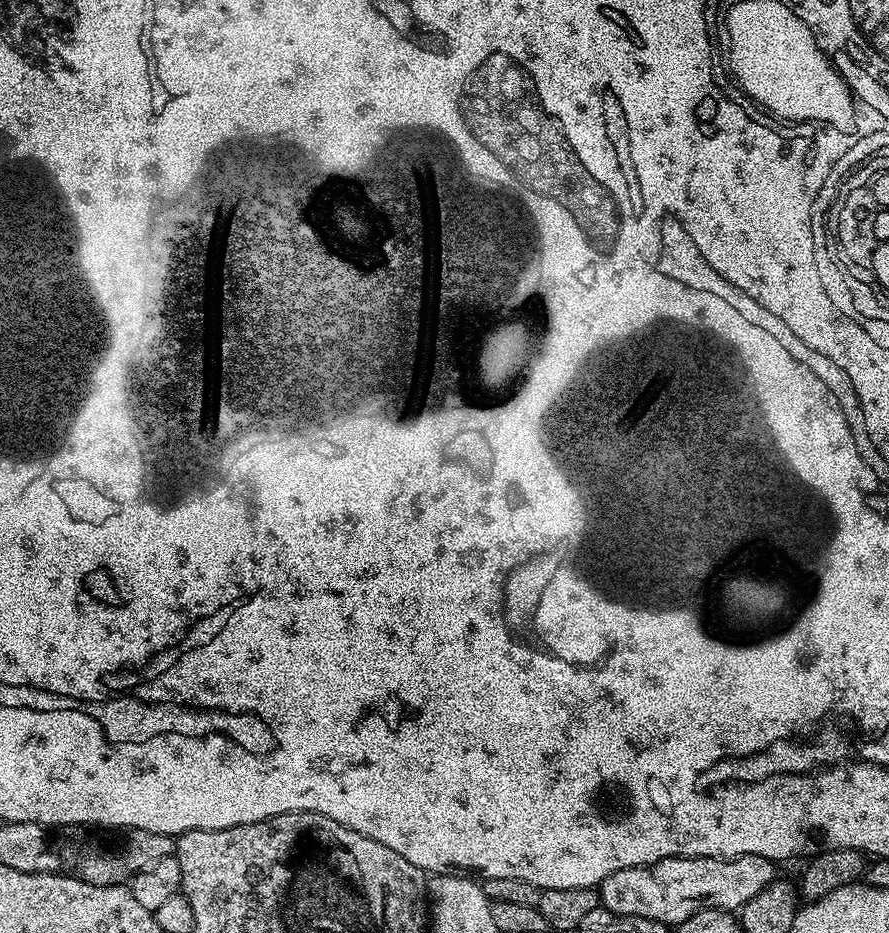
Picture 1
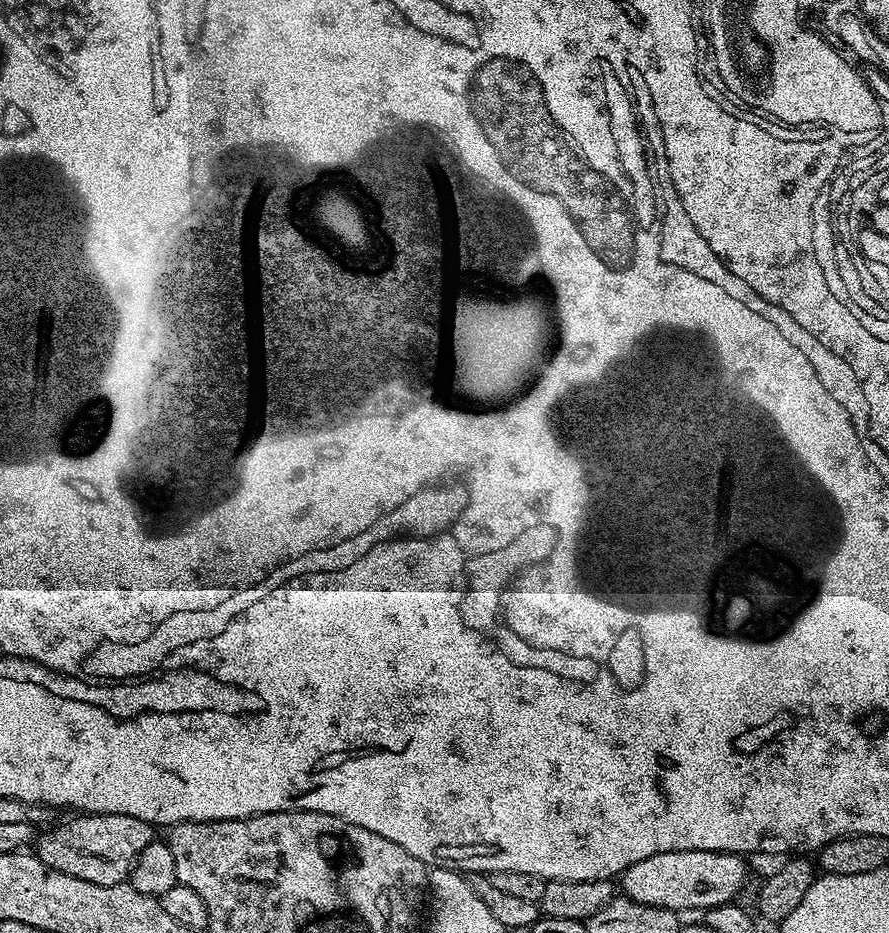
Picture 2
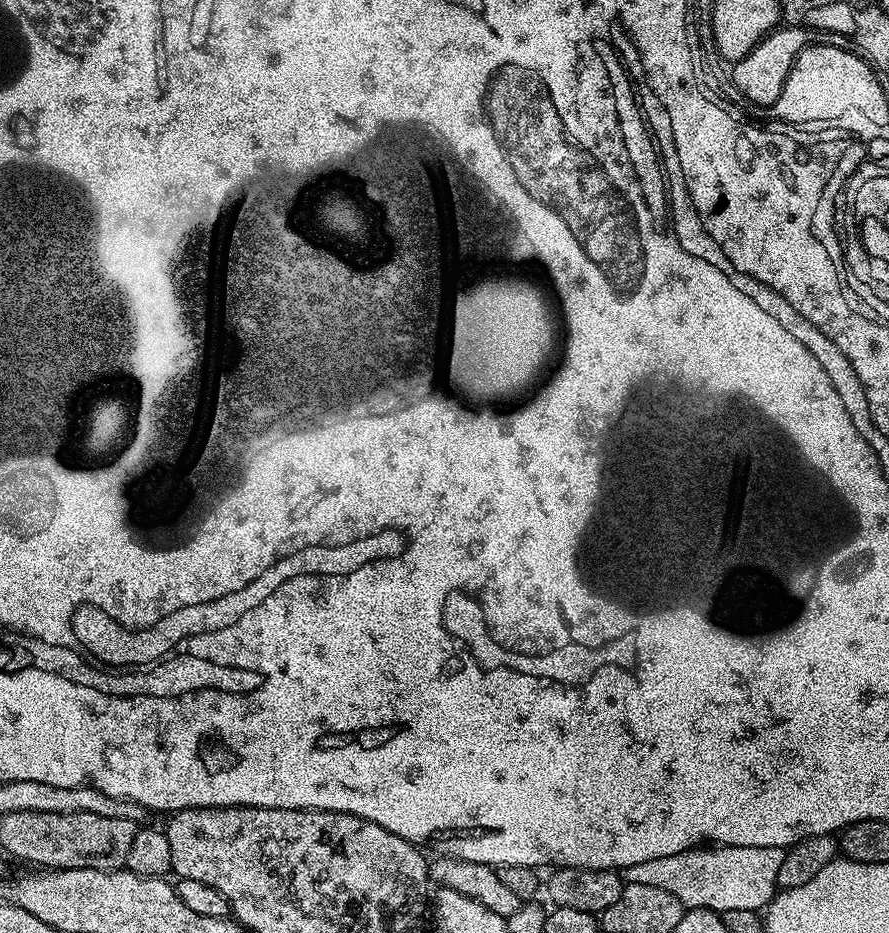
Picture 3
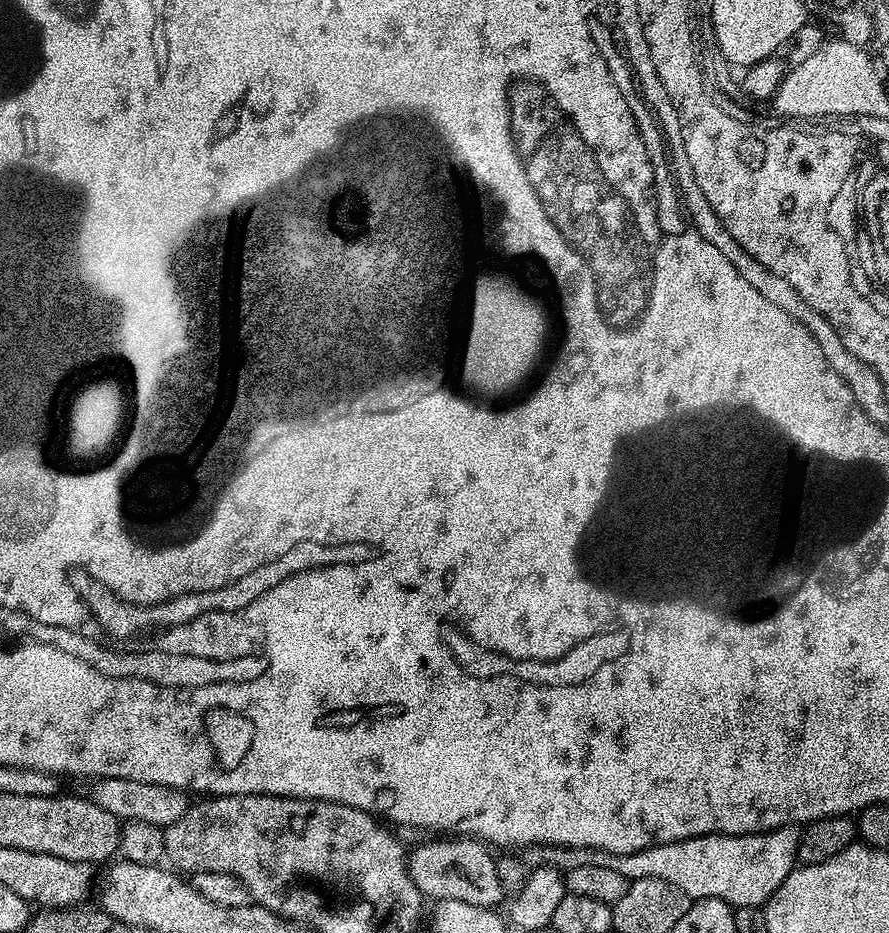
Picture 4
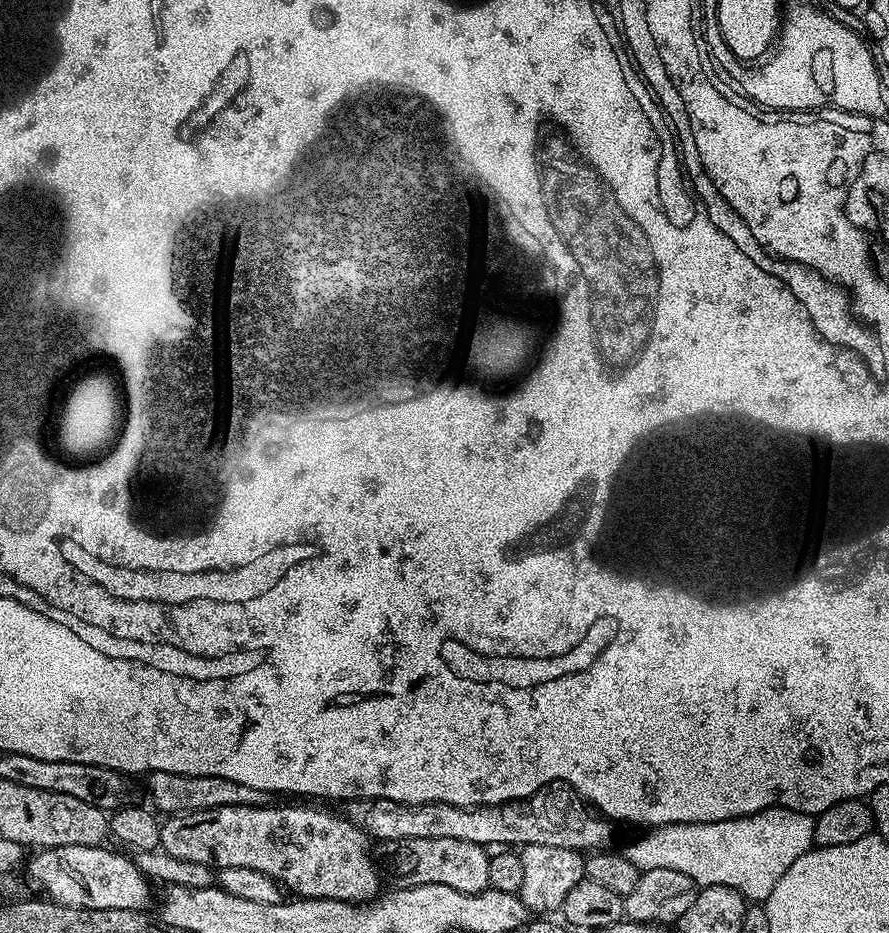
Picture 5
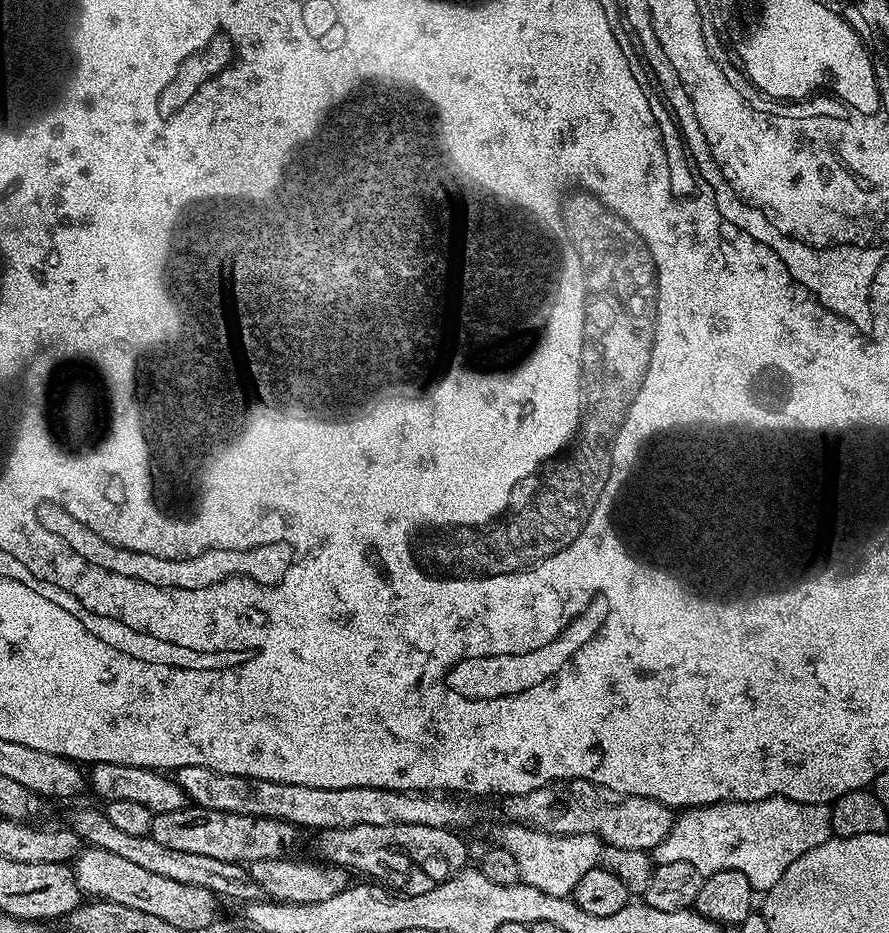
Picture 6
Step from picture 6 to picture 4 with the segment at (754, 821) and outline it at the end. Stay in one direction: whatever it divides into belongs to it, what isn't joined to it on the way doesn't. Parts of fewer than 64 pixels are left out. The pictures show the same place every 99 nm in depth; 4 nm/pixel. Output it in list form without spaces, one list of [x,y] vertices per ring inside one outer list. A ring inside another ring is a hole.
[[[781,826],[772,832],[741,836],[706,834],[617,856],[611,856],[600,848],[553,848],[546,844],[534,844],[523,853],[522,859],[529,866],[561,870],[578,866],[610,866],[610,870],[618,870],[618,874],[630,882],[642,878],[658,878],[662,882],[670,882],[670,886],[678,886],[678,890],[693,900],[718,898],[731,904],[733,909],[759,908],[768,903],[774,890],[778,890],[778,886],[782,886],[793,868],[797,867],[800,833],[799,827]]]

